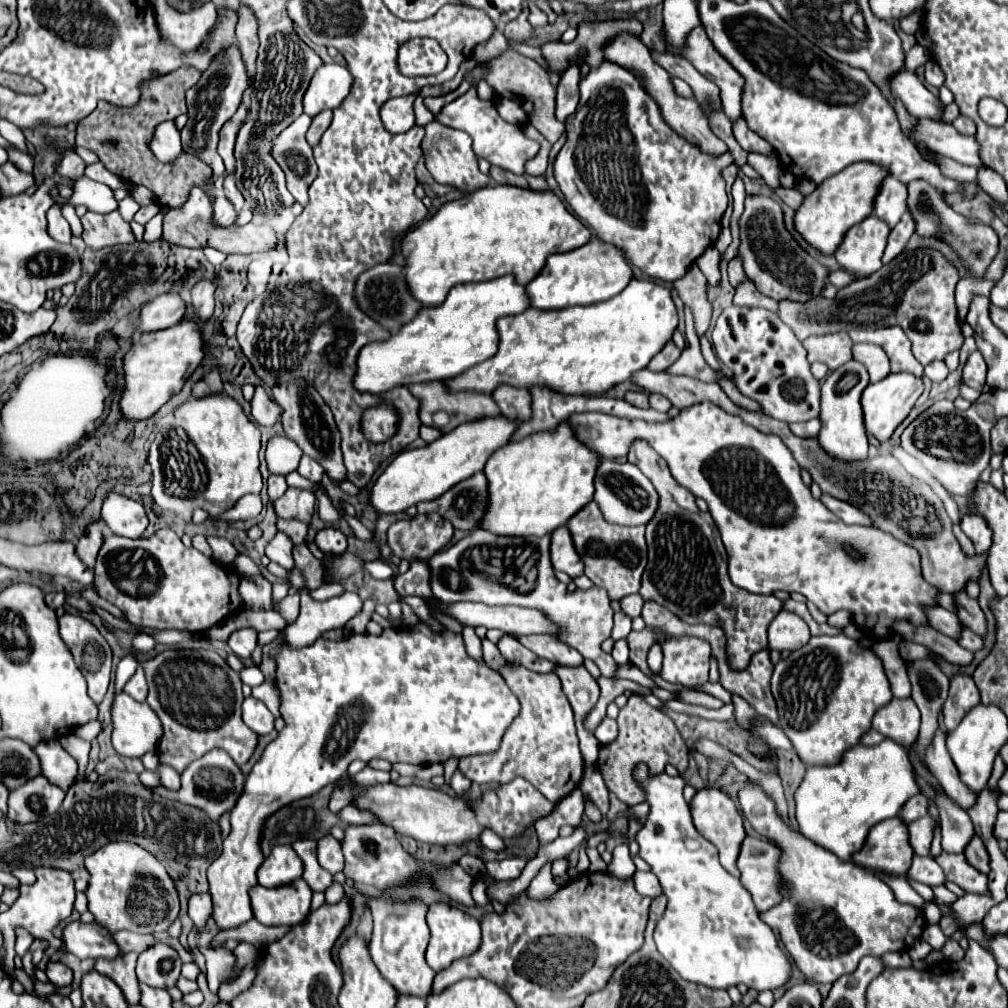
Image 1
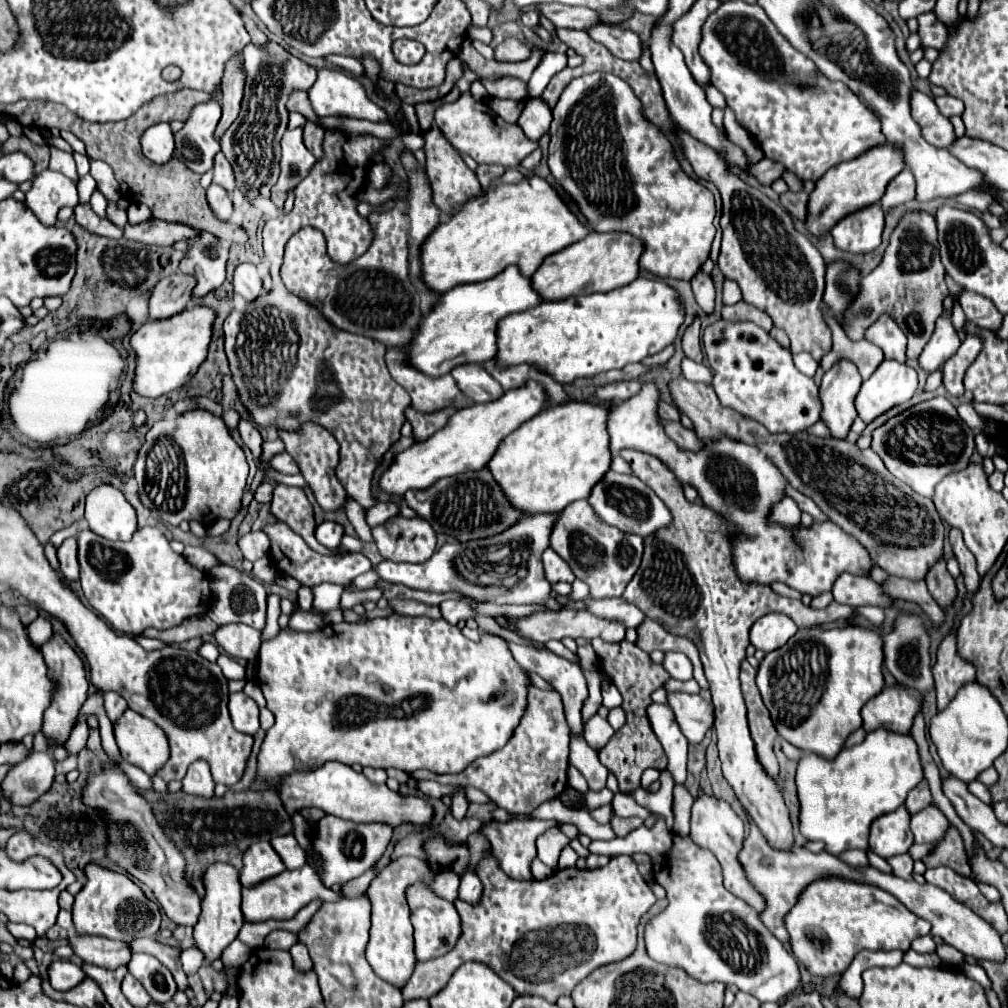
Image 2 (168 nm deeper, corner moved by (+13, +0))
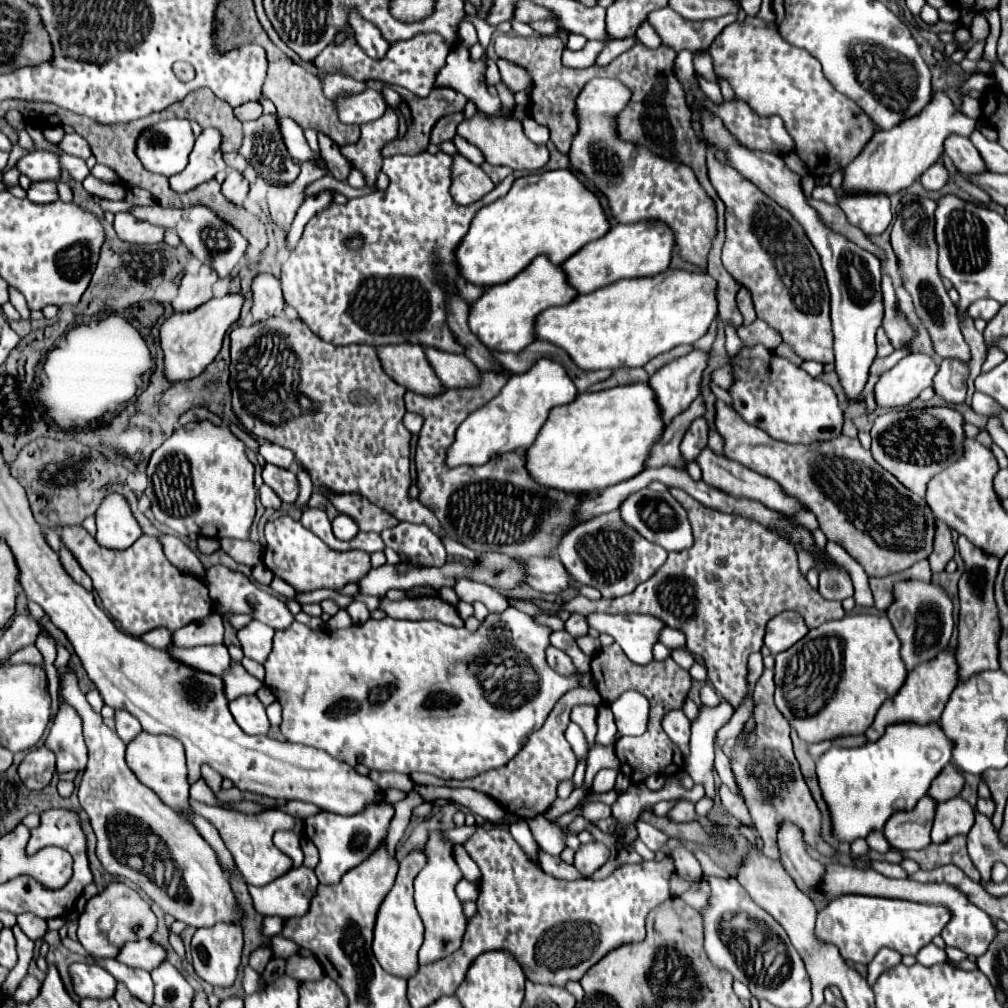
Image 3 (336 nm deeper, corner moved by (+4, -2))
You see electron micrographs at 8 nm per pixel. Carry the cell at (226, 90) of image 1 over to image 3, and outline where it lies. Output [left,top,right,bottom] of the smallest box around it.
[169,129,227,193]

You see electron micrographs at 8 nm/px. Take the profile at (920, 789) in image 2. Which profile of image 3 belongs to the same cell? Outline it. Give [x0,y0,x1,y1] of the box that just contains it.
[929,763,965,801]

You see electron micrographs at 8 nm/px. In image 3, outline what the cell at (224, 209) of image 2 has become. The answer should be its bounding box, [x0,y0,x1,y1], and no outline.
[223,171,249,203]

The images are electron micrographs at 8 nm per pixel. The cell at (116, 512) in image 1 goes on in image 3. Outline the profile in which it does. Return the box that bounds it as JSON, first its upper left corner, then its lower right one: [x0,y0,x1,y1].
[95,493,141,551]

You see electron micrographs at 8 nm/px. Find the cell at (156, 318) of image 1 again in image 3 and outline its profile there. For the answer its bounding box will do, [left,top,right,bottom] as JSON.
[171,265,219,311]

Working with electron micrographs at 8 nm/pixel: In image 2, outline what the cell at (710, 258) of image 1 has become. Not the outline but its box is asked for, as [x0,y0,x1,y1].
[690,269,714,313]

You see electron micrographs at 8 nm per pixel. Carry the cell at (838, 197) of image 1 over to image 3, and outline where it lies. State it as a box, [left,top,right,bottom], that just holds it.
[843,92,975,195]

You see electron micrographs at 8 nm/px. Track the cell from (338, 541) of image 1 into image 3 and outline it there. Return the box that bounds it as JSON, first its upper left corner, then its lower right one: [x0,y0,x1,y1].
[333,513,359,541]

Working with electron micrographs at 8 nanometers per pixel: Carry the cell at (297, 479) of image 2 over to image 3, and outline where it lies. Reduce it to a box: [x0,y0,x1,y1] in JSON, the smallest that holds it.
[263,465,299,503]

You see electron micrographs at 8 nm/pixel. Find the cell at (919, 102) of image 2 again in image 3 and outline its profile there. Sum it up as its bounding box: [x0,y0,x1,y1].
[945,137,987,175]

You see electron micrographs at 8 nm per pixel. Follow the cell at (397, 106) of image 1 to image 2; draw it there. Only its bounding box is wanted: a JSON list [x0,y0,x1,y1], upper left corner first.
[308,67,390,123]

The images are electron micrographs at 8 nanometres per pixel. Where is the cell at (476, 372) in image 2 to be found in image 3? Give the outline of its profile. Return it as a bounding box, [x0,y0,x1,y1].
[423,347,479,389]

